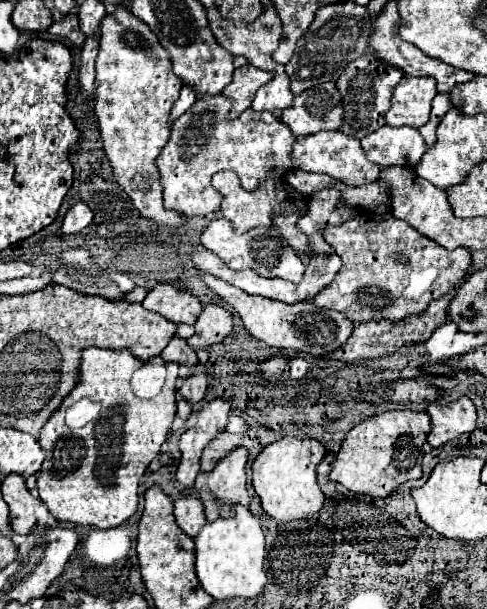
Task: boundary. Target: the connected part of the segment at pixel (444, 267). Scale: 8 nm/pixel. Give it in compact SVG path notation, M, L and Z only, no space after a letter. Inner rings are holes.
M355 212L349 216L349 220L341 226L327 228L323 238L333 246L335 254L343 258L343 266L337 272L335 280L323 288L313 302L319 308L333 308L341 310L349 320L353 322L369 322L369 320L401 320L411 314L423 312L431 300L447 294L451 288L459 288L461 282L467 278L467 268L471 262L471 254L465 252L465 248L449 252L441 246L437 246L433 240L421 236L417 230L413 230L405 220L397 220L393 216L375 216L369 212ZM397 254L405 254L409 258L407 264L397 260Z

